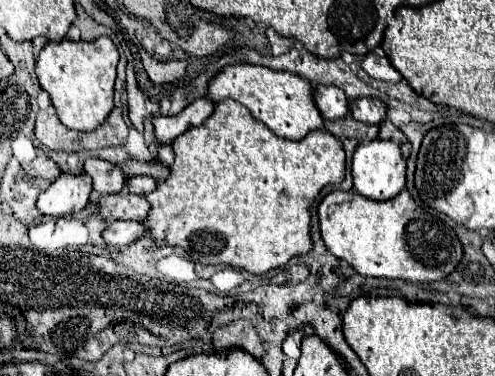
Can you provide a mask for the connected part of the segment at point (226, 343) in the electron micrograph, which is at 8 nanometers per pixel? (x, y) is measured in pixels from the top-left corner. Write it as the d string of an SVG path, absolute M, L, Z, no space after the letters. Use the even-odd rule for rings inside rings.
M232 321L230 325L216 329L212 335L212 345L214 345L214 351L244 349L256 359L262 359L264 355L262 341L250 321Z

